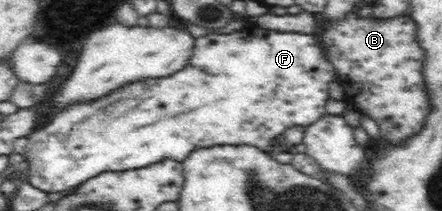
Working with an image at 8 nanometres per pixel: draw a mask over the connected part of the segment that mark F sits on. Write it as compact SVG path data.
M234 31L231 33L207 33L193 40L192 54L188 64L166 78L148 78L144 82L132 82L122 86L120 90L95 99L90 102L71 103L64 107L62 111L54 113L48 124L42 128L30 131L25 138L28 145L25 149L25 160L28 163L26 183L42 192L64 192L70 188L78 188L89 178L94 178L102 172L122 172L132 169L141 169L147 164L158 162L163 158L172 158L182 162L194 149L205 148L214 145L254 145L262 151L269 152L271 149L270 140L274 136L280 136L287 128L299 124L307 127L309 124L320 120L326 115L324 108L328 95L328 82L338 80L335 68L325 57L324 48L320 45L316 34L300 34L299 32L266 32L266 36L250 36L244 38L242 32Z

